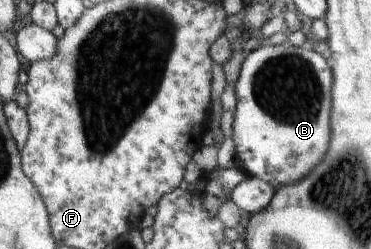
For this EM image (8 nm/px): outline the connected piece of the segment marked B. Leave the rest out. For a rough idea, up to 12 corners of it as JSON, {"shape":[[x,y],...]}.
{"shape":[[269,43],[243,60],[232,141],[275,190],[331,142],[328,61]]}

